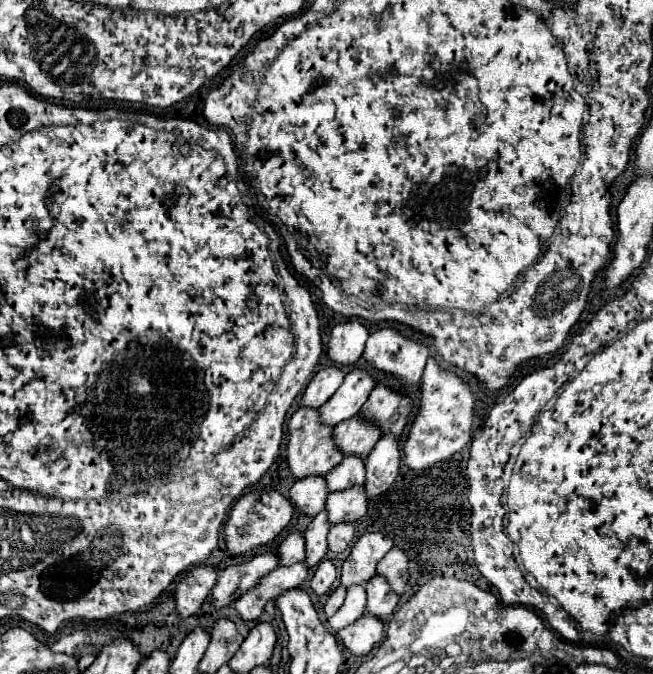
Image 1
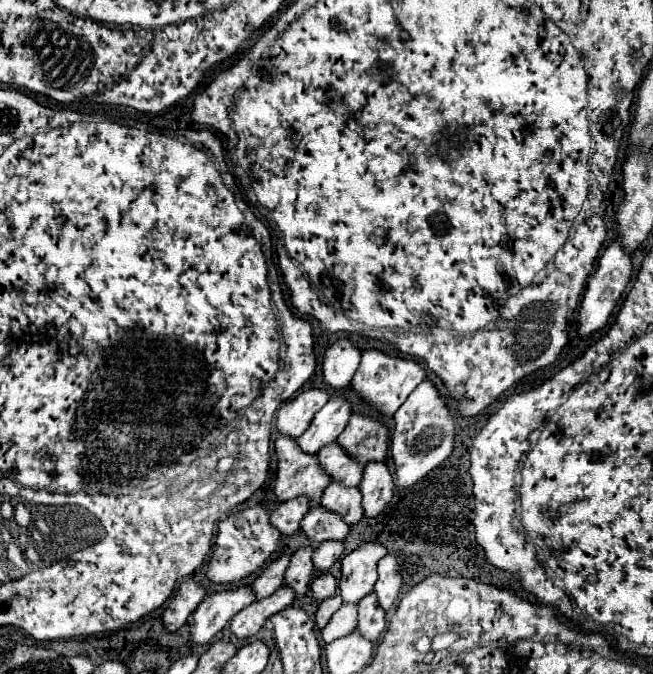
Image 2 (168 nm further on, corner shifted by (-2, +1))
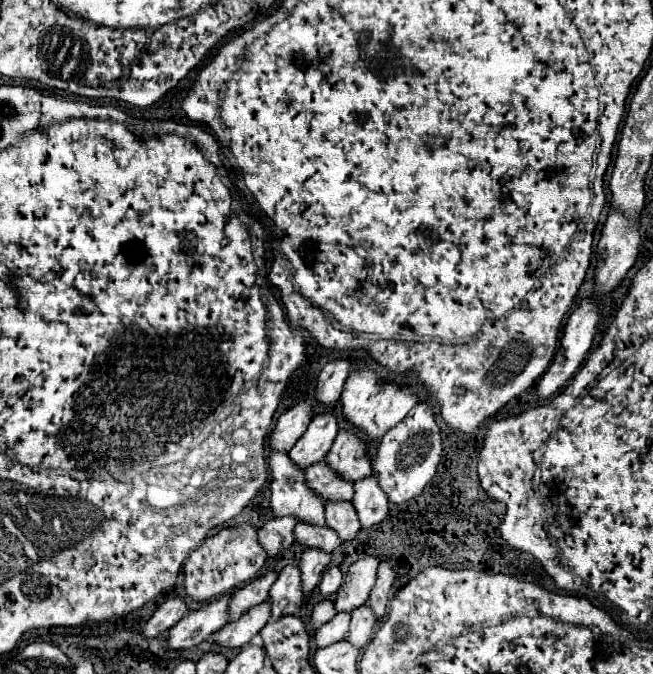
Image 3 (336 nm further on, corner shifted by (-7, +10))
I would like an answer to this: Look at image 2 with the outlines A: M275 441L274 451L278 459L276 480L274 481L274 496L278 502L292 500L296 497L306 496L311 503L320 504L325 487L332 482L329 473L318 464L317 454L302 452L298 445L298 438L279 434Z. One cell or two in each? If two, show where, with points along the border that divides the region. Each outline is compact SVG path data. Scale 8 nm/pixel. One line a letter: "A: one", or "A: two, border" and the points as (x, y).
A: one

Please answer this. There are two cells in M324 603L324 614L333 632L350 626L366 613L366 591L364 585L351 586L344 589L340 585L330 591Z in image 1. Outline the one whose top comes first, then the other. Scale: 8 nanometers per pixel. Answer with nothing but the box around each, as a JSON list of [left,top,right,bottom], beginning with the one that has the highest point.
[[324,585,346,619],[327,585,366,632]]

